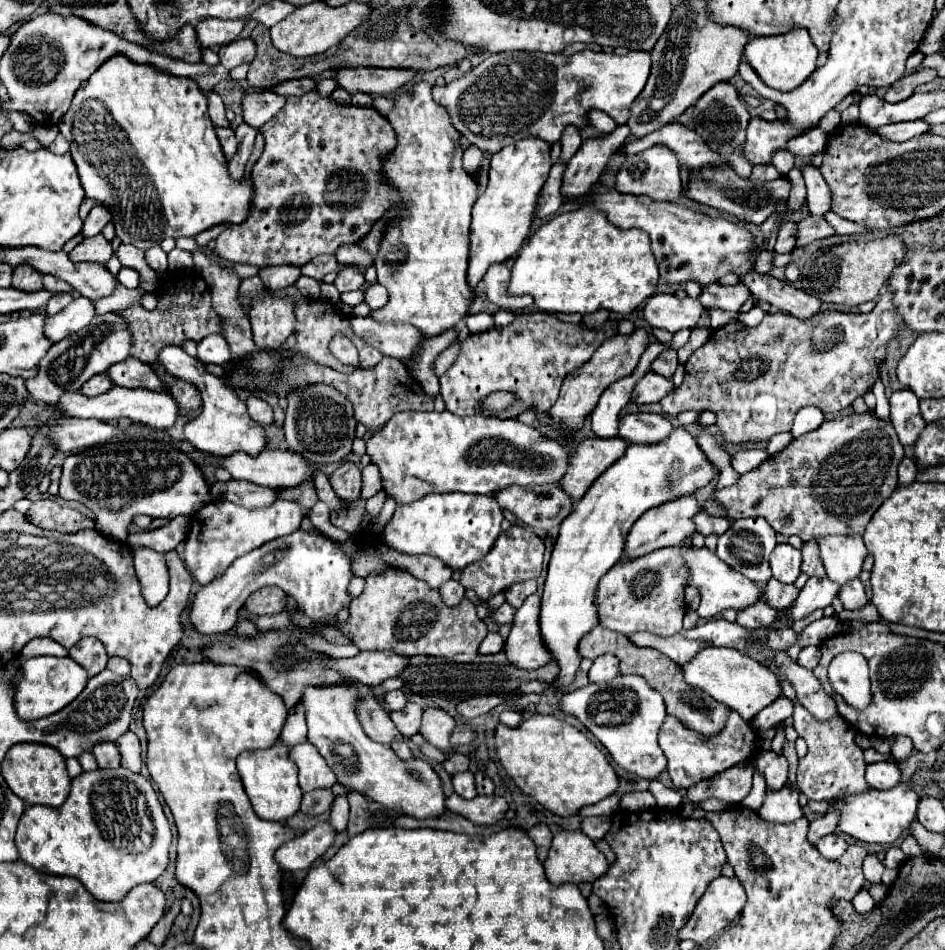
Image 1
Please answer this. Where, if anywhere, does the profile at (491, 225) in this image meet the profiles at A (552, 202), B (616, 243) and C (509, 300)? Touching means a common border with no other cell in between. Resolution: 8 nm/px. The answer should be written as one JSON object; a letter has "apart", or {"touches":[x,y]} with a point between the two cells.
{"A":{"touches":[541,191]},"B":{"touches":[519,249]},"C":{"touches":[488,268]}}

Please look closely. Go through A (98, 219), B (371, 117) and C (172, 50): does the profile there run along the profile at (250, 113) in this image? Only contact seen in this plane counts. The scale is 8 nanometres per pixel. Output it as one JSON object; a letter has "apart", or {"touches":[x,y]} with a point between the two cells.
{"A":"apart","B":{"touches":[273,115]},"C":"apart"}

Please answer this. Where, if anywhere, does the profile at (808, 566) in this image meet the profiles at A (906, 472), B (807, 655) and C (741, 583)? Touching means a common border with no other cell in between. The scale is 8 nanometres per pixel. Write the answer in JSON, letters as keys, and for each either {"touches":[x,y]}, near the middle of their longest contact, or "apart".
{"A":"apart","B":"apart","C":"apart"}

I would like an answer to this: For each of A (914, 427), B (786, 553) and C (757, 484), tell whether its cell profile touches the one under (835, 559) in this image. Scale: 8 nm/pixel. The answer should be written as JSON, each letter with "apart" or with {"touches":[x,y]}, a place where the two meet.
{"A":"apart","B":"apart","C":{"touches":[840,534]}}

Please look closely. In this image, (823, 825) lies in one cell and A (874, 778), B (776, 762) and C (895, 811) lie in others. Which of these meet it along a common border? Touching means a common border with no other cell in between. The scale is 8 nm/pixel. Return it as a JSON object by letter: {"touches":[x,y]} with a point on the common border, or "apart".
{"A":"apart","B":"apart","C":{"touches":[840,815]}}

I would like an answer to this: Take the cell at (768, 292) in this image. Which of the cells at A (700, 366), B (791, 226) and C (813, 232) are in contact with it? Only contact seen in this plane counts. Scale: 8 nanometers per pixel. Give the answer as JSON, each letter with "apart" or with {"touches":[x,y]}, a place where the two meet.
{"A":{"touches":[797,317]},"B":"apart","C":"apart"}

